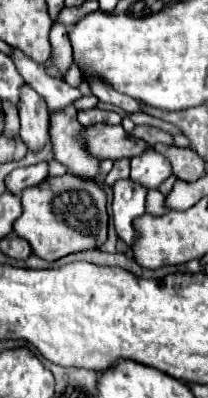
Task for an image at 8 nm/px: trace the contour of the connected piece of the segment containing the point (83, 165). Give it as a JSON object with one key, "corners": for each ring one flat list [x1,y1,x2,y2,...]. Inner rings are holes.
{"corners":[[75,104,63,108,63,112,51,112,51,144,55,150,55,158,69,168,71,174,89,178,95,182,103,182,99,174,99,160,93,158,77,134,83,126,77,122,77,108]]}

